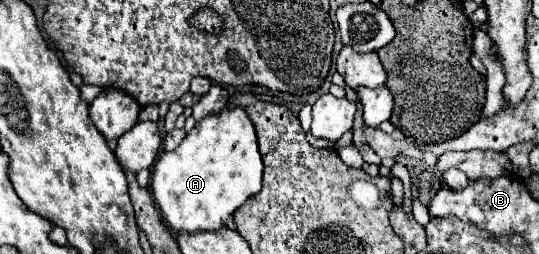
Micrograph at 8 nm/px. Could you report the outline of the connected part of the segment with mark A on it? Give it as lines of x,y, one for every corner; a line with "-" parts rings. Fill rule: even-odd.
237,106
237,108
223,108
219,114
209,114
207,118
197,122
191,132
187,132
187,136
175,150
163,152
153,166
151,190
171,230
199,232
199,230
223,228
225,222
231,218
231,214
241,204
245,204
249,196
261,190
261,178
263,178
263,162
257,148
255,126
249,114

